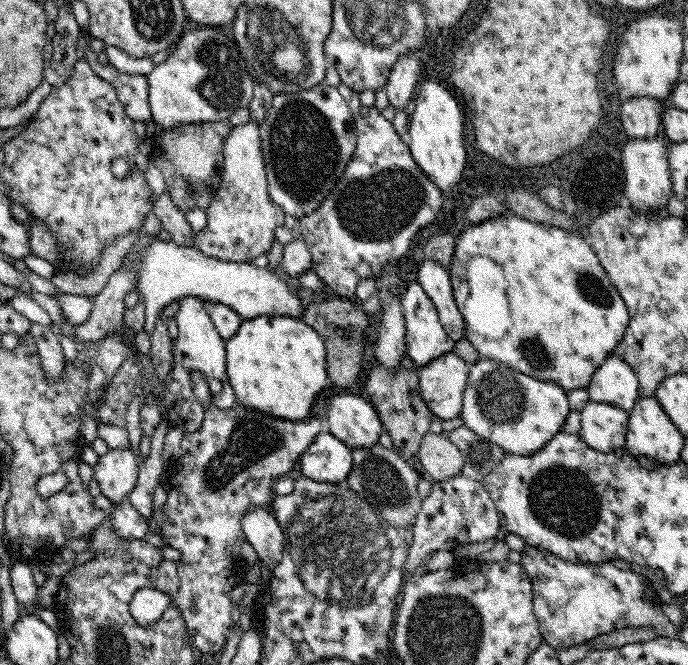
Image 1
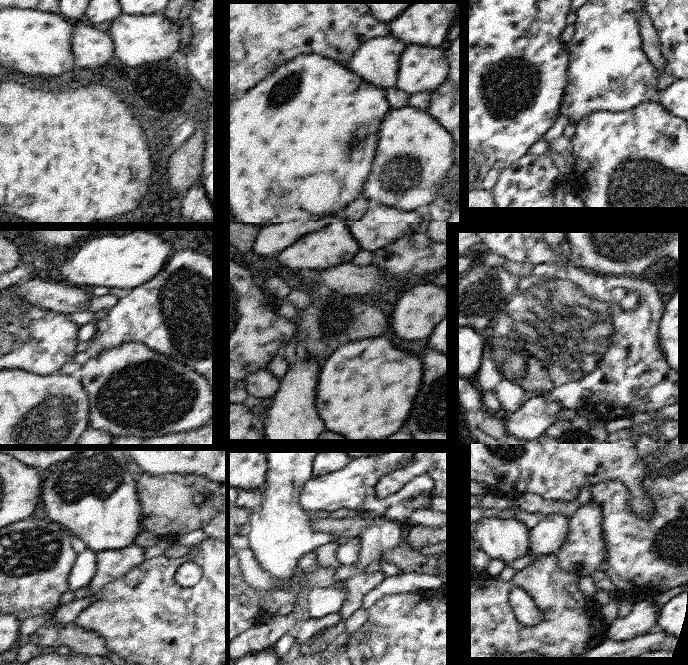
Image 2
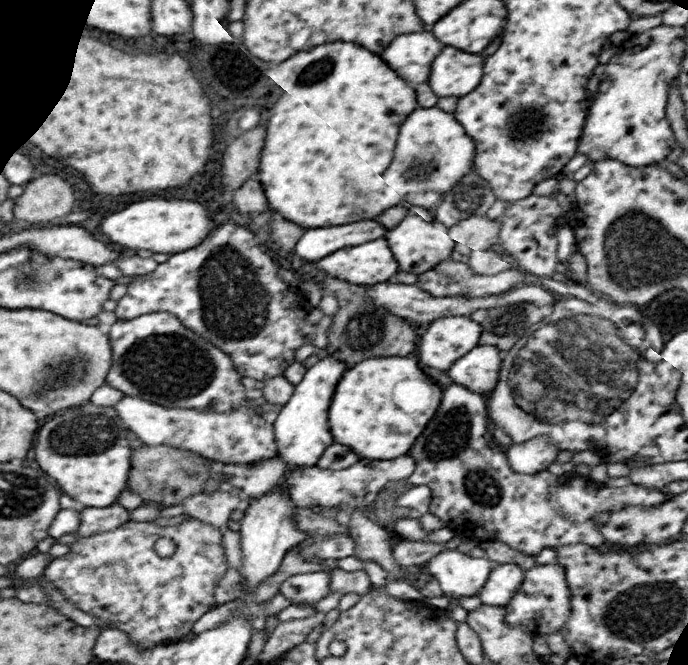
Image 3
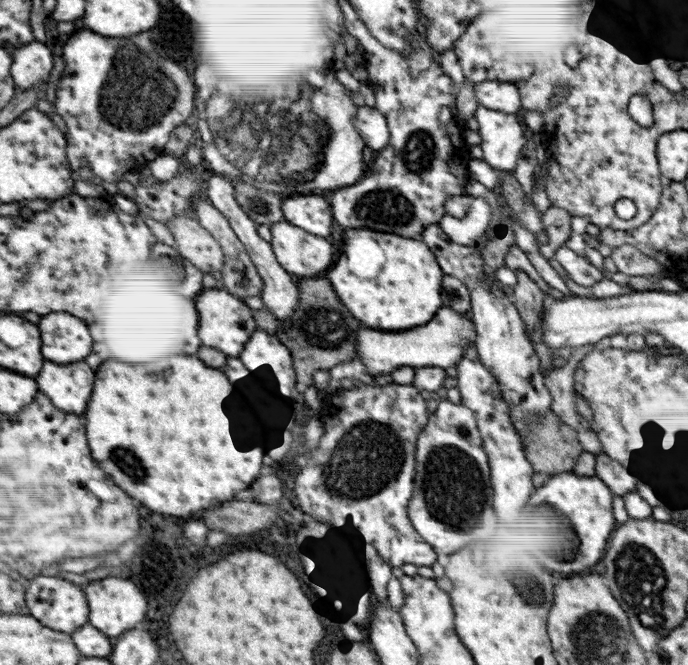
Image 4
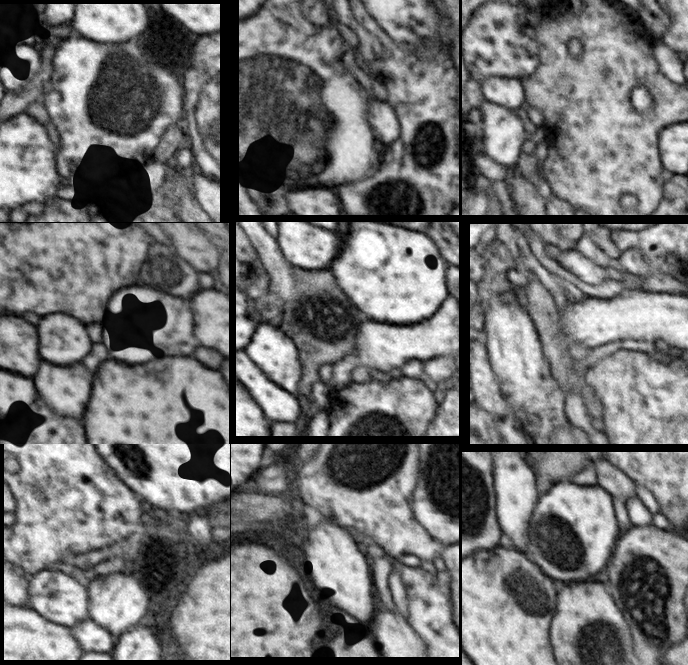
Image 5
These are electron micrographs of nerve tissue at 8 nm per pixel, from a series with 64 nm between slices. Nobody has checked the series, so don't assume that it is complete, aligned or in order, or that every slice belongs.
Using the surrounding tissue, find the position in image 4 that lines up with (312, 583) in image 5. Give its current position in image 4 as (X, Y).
(311, 592)

